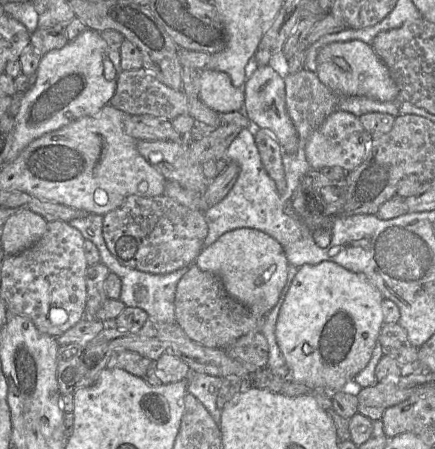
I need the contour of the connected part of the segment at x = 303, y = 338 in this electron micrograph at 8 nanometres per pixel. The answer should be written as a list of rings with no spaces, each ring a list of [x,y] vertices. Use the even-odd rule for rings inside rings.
[[[333,261],[300,266],[285,294],[275,327],[277,344],[293,381],[311,389],[324,389],[328,396],[341,391],[348,381],[353,381],[368,364],[378,341],[384,324],[383,299],[381,292],[363,274],[347,270]]]

